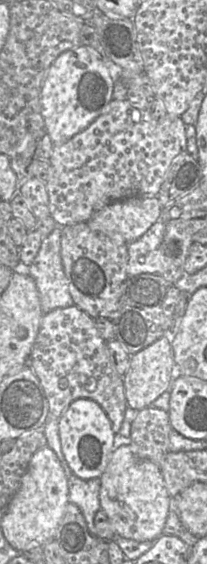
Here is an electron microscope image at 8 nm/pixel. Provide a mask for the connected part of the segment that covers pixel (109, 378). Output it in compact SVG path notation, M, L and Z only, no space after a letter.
M72 305L55 308L44 314L28 364L37 376L47 398L48 419L58 419L72 401L78 398L88 398L102 407L111 421L113 431L118 434L127 408L123 377L115 370L106 348L106 341L96 328L94 319L86 312Z

